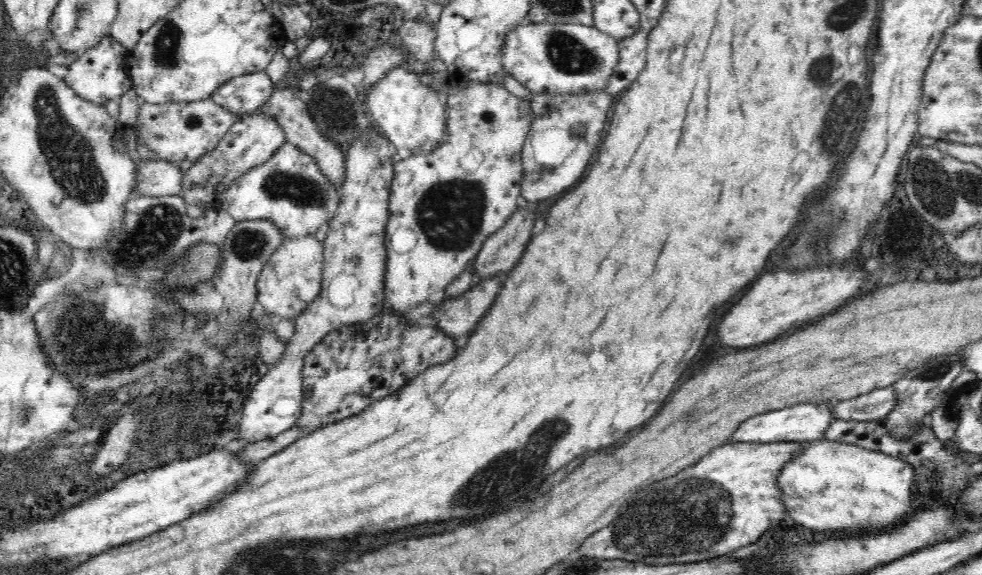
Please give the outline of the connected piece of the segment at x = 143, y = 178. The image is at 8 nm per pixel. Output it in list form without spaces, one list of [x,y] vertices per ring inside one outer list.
[[[130,128],[124,134],[124,144],[136,165],[135,190],[140,196],[172,196],[182,190],[183,172],[178,163],[166,160],[142,161],[136,149],[136,136]]]

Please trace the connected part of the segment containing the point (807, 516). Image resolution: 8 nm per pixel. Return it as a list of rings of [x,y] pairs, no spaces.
[[[826,438],[805,442],[804,446],[805,450],[785,465],[777,483],[787,516],[792,516],[804,528],[858,536],[862,532],[894,528],[912,514],[912,486],[915,484],[916,468],[909,463],[882,452],[870,451],[855,444],[832,442]]]

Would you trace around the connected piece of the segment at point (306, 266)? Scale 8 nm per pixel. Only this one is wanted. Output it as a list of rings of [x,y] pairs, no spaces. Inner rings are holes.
[[[314,234],[292,236],[283,240],[272,254],[257,280],[257,309],[273,319],[296,319],[316,300],[322,288],[322,268],[324,266],[323,244]]]

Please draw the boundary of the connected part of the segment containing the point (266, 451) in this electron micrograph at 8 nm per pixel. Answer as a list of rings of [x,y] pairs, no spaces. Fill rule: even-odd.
[[[292,426],[290,430],[286,430],[274,438],[250,443],[250,445],[246,446],[243,450],[238,450],[236,457],[238,457],[238,461],[242,461],[242,463],[264,461],[266,458],[278,454],[278,452],[281,452],[284,448],[288,448],[290,444],[296,442],[299,438],[304,438],[312,432],[314,432],[312,427],[298,428],[297,426]]]

